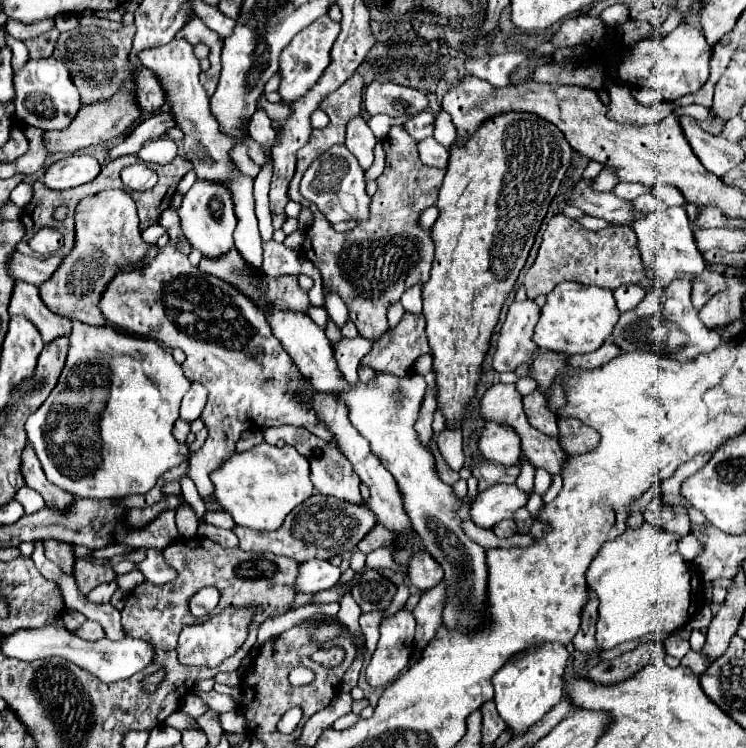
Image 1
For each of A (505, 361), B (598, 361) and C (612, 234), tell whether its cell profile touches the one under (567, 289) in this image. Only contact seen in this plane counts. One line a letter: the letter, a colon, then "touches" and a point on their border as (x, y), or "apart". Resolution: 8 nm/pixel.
A: touches (534, 329)
B: touches (588, 352)
C: touches (580, 283)

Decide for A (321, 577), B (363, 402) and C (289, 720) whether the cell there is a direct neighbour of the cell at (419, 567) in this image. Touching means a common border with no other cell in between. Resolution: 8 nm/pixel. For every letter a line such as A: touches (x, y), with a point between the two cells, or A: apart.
A: apart
B: touches (434, 560)
C: apart

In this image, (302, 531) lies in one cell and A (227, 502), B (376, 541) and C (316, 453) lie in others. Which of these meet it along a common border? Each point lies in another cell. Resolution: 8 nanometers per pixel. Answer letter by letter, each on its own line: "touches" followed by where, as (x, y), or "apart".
A: touches (282, 521)
B: touches (366, 535)
C: touches (339, 498)

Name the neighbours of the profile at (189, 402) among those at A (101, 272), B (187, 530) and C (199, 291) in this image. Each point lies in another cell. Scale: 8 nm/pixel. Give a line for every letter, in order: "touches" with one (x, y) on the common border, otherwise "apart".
A: apart
B: apart
C: touches (207, 394)

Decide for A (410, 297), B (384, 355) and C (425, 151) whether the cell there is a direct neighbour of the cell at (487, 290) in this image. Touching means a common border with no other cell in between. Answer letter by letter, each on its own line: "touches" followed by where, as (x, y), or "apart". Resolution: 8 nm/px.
A: touches (421, 299)
B: touches (425, 332)
C: touches (448, 159)

